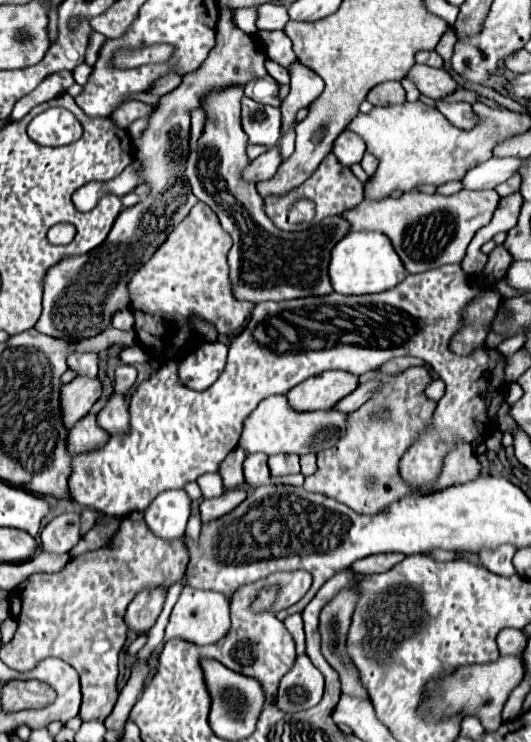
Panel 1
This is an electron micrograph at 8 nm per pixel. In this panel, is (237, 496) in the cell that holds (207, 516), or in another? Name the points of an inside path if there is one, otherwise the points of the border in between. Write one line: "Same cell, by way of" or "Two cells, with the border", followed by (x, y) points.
Same cell, by way of (222, 506)

